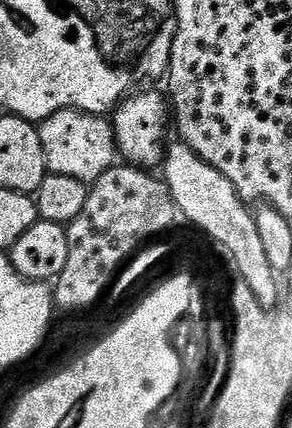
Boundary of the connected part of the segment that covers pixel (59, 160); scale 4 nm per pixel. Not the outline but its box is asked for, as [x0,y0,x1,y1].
[39,110,118,184]

